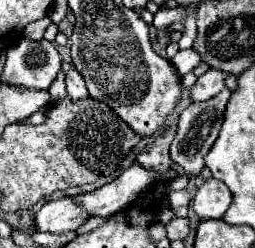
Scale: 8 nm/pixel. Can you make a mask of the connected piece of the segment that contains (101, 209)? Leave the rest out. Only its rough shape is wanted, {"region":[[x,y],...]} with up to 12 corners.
{"region":[[139,164],[77,194],[89,216],[111,216],[155,184]]}

